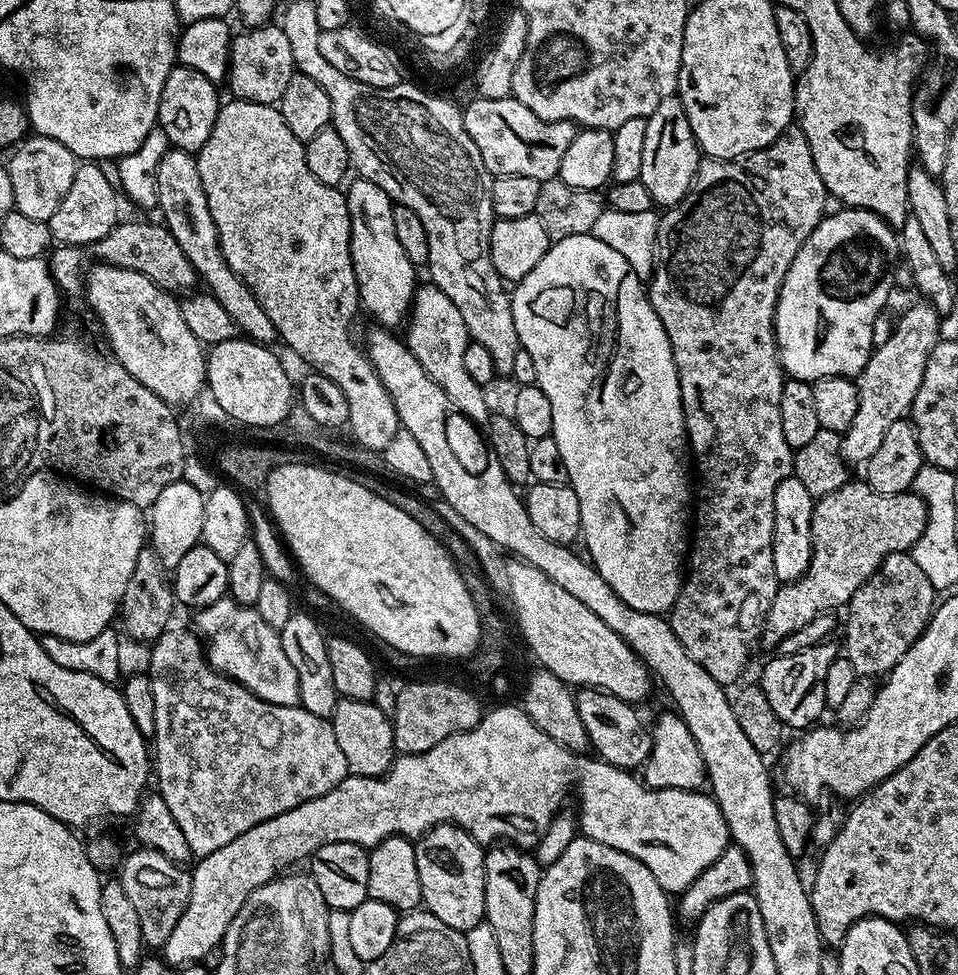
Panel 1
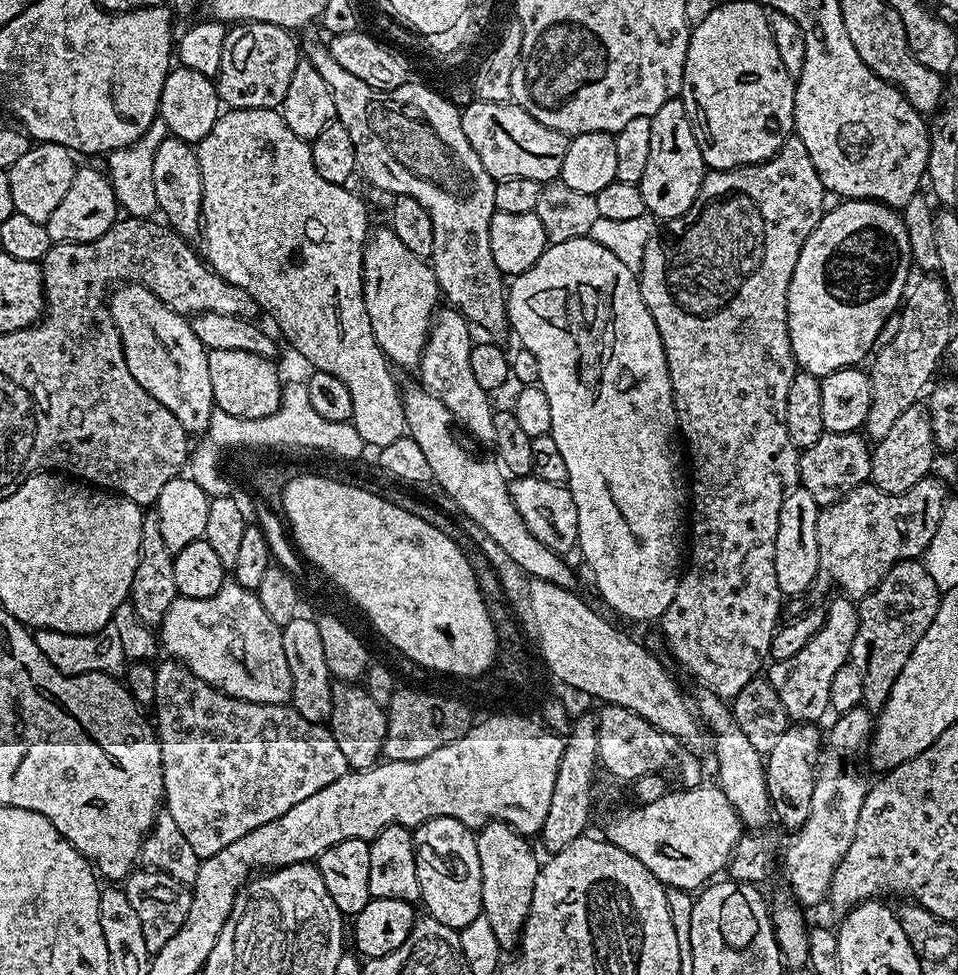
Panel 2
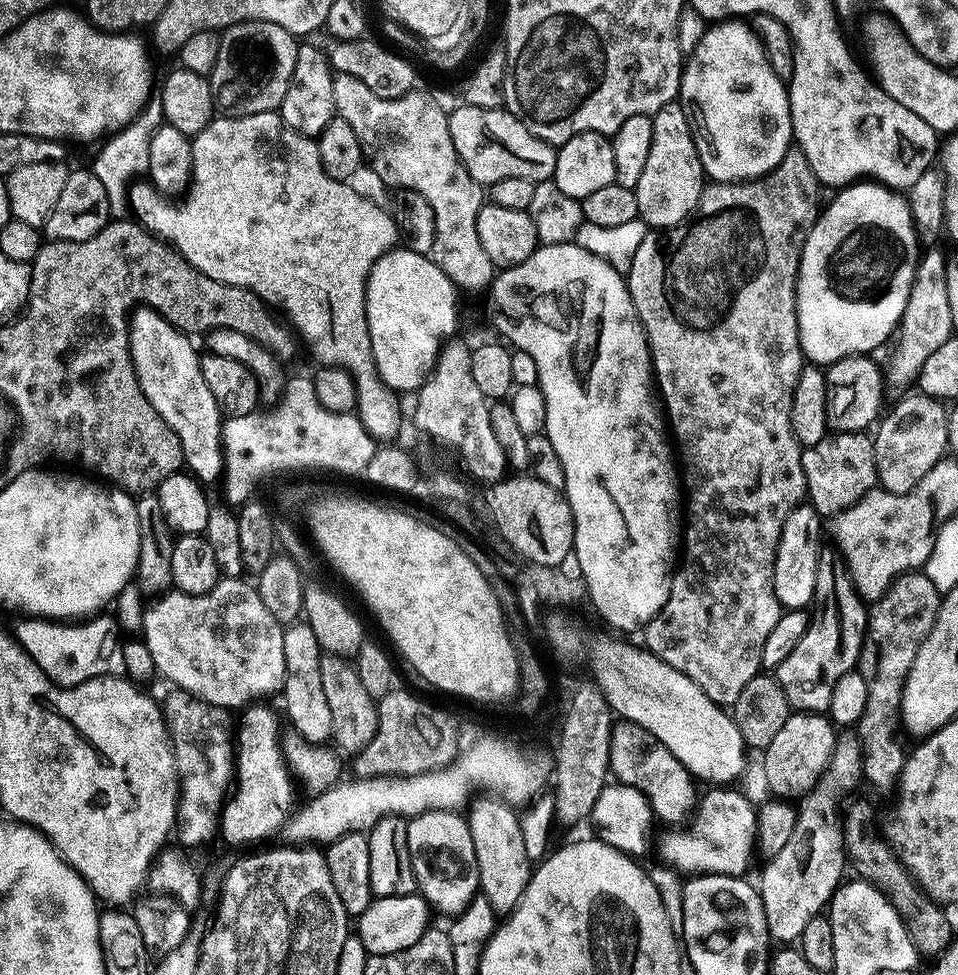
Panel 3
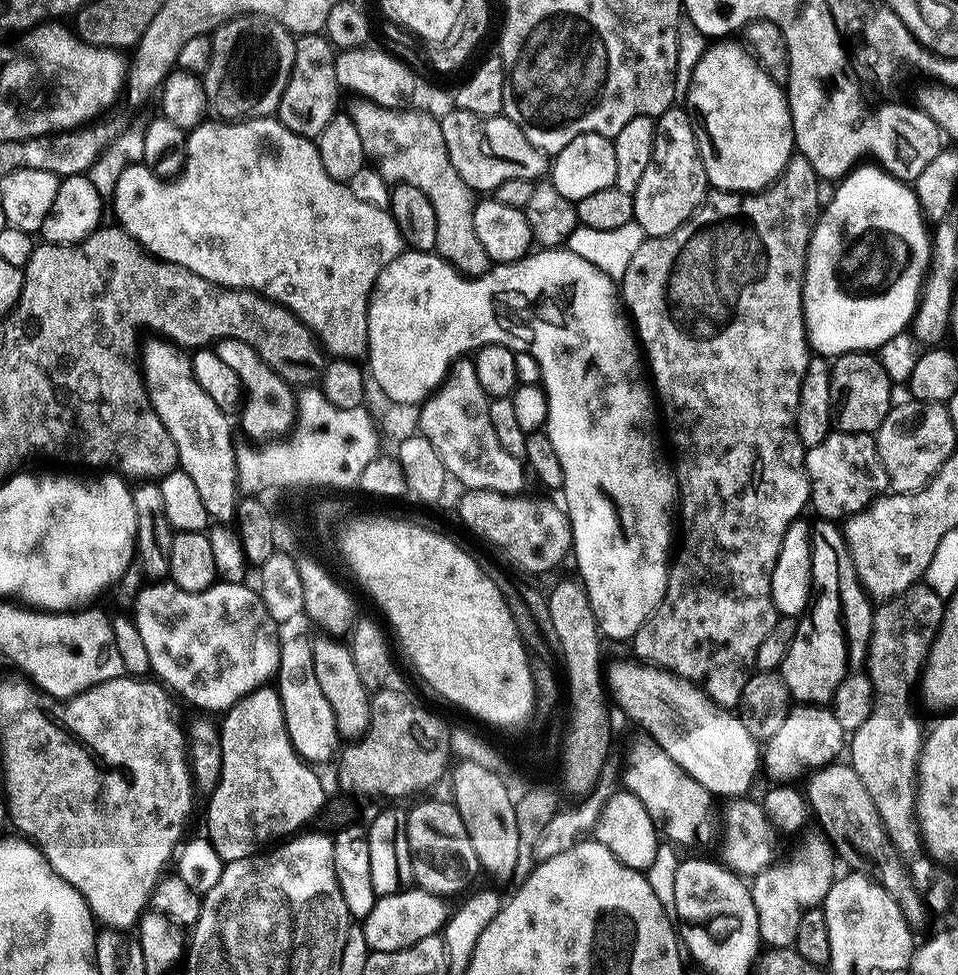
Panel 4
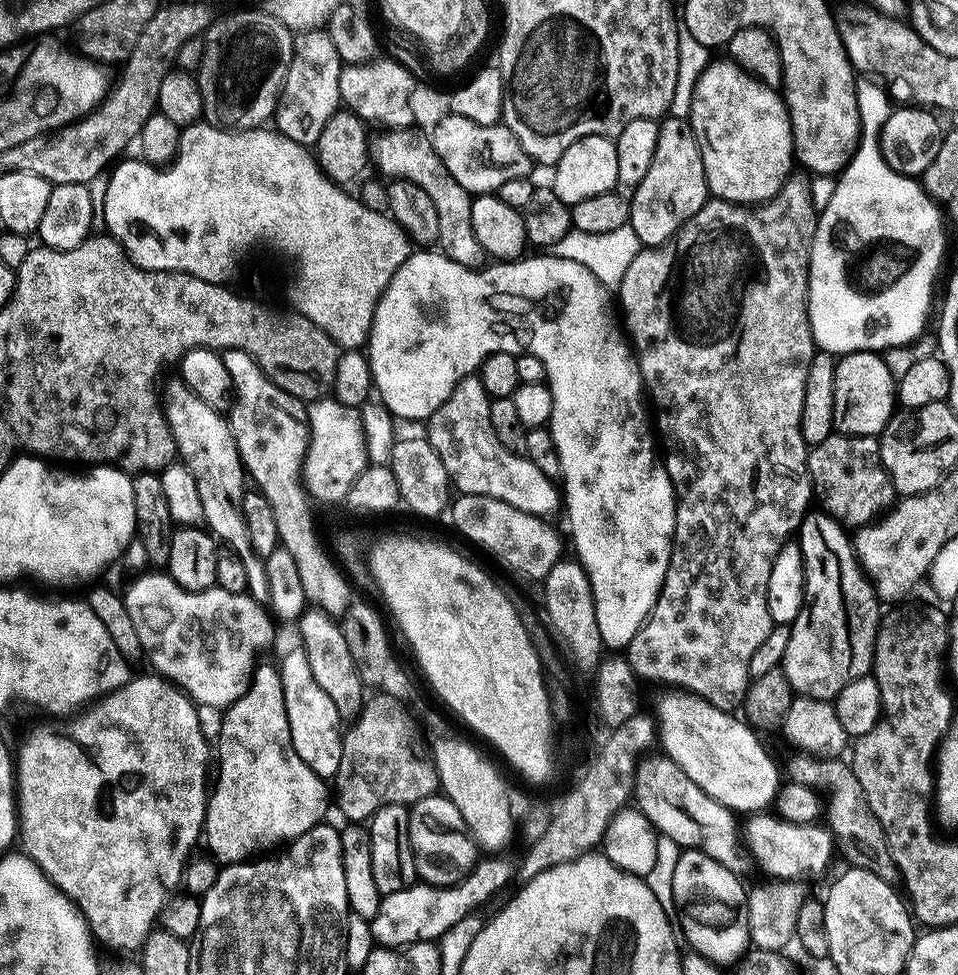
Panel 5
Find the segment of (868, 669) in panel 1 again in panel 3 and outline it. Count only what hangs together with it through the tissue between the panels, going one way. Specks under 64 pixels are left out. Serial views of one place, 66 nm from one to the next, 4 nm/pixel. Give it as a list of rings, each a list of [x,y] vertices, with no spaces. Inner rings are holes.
[[[923,570],[903,572],[882,594],[882,598],[871,601],[868,608],[868,626],[864,629],[864,641],[860,647],[858,671],[866,682],[866,706],[858,723],[860,748],[864,751],[864,775],[876,788],[891,789],[900,779],[900,771],[906,759],[905,749],[900,749],[898,741],[892,737],[898,730],[898,715],[900,712],[900,698],[904,693],[904,679],[910,674],[910,666],[914,666],[914,658],[922,646],[922,642],[930,634],[940,609],[942,594],[930,582],[930,578]]]

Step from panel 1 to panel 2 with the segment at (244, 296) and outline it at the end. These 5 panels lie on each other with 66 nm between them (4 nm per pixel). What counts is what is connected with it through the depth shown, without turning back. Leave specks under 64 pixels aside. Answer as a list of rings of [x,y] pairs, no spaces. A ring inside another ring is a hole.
[[[169,136],[154,154],[154,198],[163,219],[183,240],[195,241],[202,232],[202,174],[196,148],[182,139]]]

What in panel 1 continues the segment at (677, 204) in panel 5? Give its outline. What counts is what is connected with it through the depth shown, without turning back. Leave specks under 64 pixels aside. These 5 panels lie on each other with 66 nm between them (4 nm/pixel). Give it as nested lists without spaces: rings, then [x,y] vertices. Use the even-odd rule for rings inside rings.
[[[679,95],[658,102],[658,110],[646,117],[646,143],[642,153],[642,174],[640,181],[646,190],[650,190],[653,205],[661,209],[673,208],[683,200],[690,190],[694,174],[698,170],[702,153],[690,130],[686,110]]]

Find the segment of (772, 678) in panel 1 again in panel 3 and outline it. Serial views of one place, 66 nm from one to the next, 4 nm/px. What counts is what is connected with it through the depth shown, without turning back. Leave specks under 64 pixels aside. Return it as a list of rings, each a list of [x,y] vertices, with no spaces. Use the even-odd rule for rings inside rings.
[[[832,546],[821,547],[820,566],[816,569],[816,591],[816,616],[814,612],[808,621],[806,634],[802,634],[802,642],[790,650],[786,662],[774,669],[774,675],[795,711],[824,714],[830,706],[835,682],[857,667],[864,629],[868,626],[868,608],[853,588],[848,570]]]

